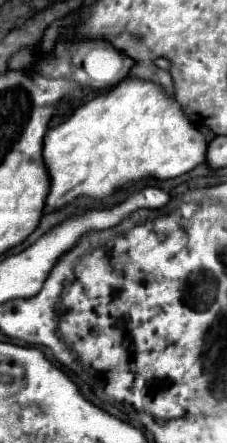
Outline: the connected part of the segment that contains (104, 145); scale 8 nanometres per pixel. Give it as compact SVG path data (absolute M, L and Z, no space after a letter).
M128 75L114 89L78 107L64 123L46 133L44 163L50 171L52 189L44 213L80 195L104 199L128 181L184 175L206 161L206 149L206 135L188 119L174 95L154 81Z

